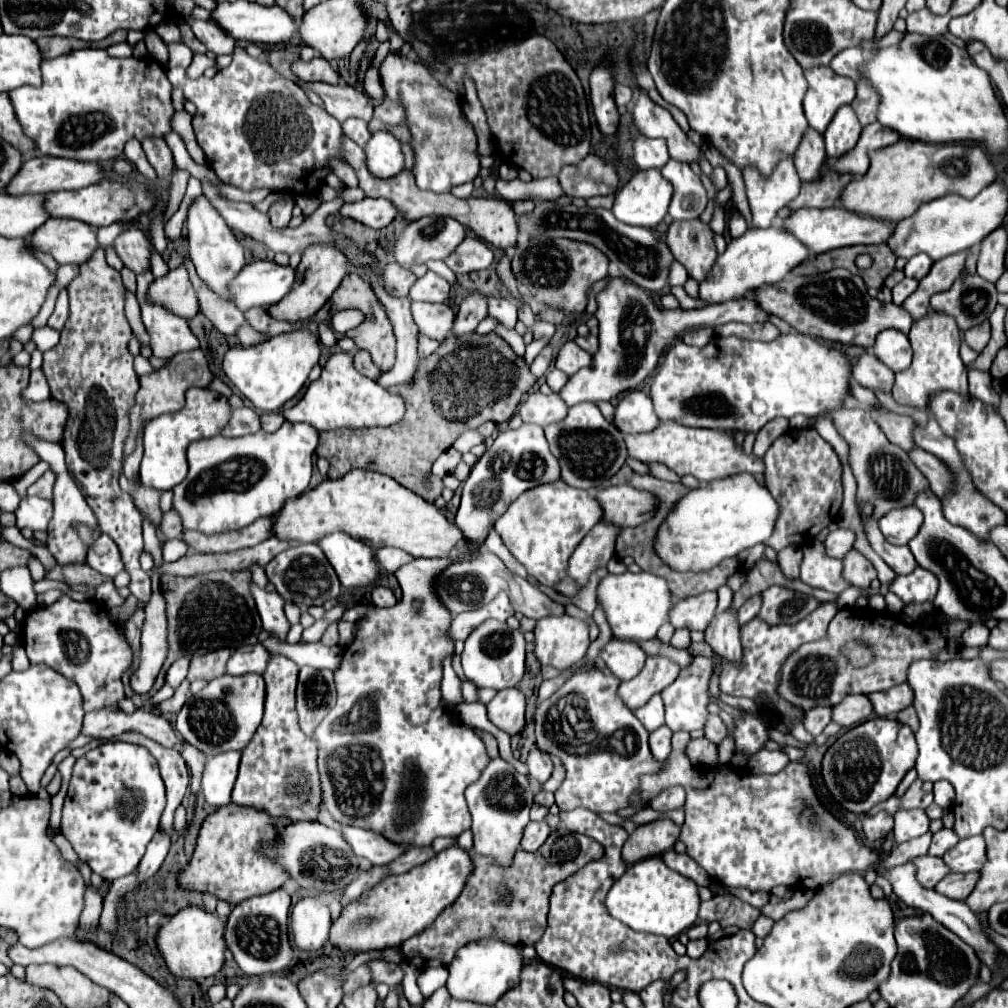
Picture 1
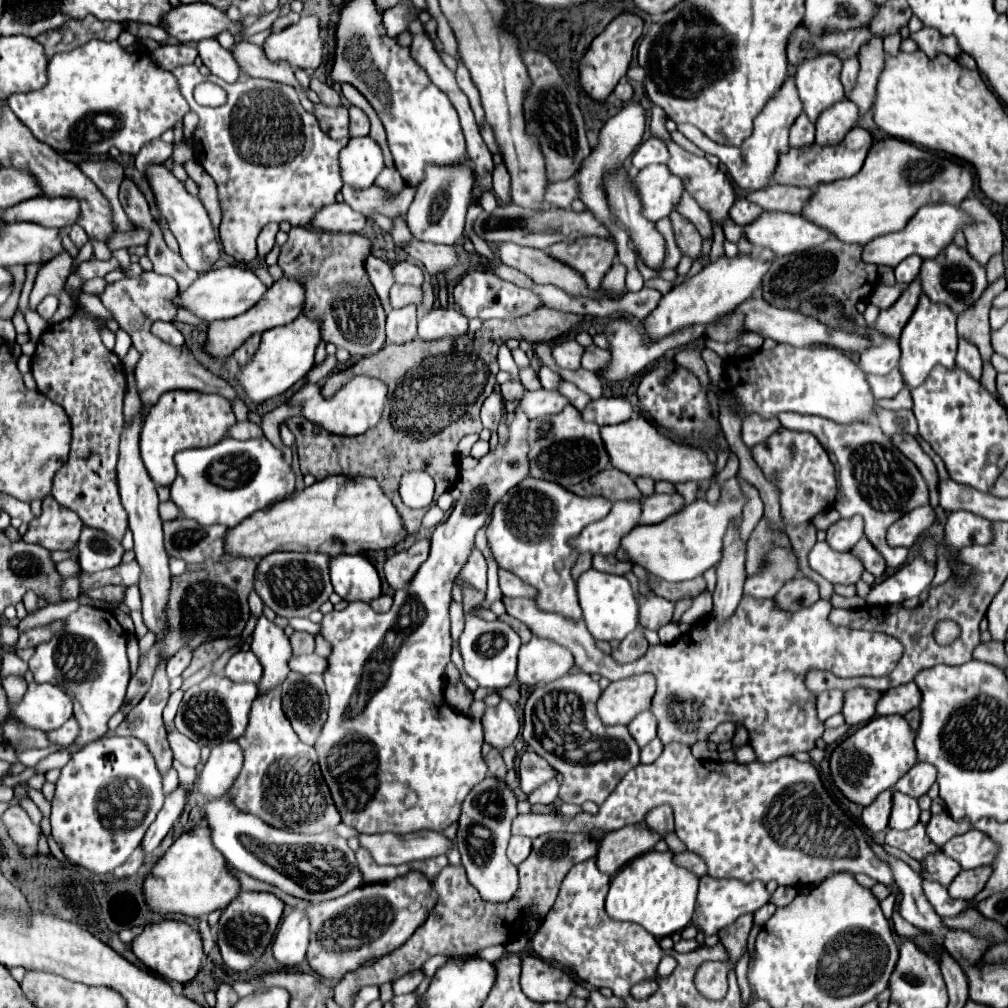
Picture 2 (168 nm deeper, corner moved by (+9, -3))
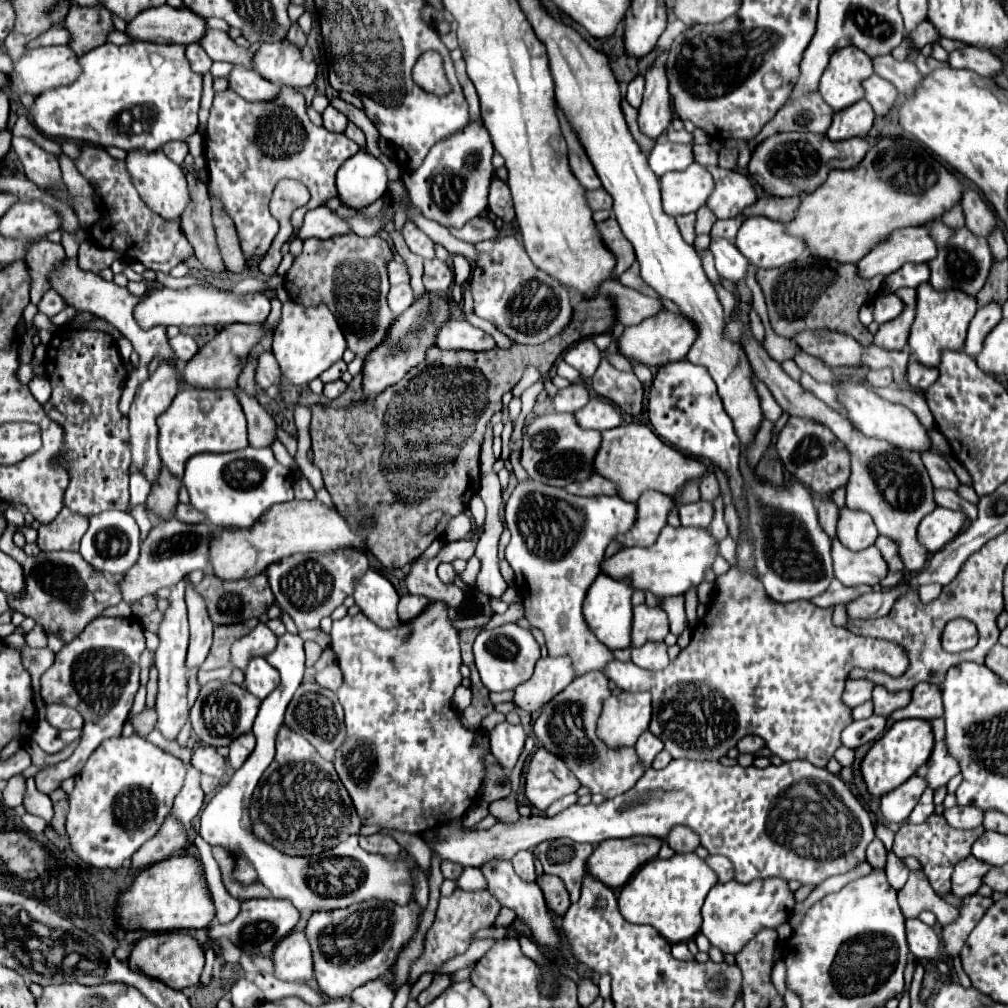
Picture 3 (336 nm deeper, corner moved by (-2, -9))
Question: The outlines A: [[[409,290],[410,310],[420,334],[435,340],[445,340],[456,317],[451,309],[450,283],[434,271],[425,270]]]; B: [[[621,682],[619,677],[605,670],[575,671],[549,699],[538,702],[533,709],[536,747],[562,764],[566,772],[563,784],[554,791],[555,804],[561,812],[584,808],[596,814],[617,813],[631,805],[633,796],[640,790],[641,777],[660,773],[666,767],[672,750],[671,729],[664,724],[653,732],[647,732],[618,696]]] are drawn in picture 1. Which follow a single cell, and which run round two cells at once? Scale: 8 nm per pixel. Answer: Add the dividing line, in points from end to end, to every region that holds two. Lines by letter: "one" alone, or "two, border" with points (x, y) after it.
A: two, border (410, 302), (430, 302), (449, 303)
B: two, border (650, 732), (647, 739), (650, 752), (658, 760), (665, 762)

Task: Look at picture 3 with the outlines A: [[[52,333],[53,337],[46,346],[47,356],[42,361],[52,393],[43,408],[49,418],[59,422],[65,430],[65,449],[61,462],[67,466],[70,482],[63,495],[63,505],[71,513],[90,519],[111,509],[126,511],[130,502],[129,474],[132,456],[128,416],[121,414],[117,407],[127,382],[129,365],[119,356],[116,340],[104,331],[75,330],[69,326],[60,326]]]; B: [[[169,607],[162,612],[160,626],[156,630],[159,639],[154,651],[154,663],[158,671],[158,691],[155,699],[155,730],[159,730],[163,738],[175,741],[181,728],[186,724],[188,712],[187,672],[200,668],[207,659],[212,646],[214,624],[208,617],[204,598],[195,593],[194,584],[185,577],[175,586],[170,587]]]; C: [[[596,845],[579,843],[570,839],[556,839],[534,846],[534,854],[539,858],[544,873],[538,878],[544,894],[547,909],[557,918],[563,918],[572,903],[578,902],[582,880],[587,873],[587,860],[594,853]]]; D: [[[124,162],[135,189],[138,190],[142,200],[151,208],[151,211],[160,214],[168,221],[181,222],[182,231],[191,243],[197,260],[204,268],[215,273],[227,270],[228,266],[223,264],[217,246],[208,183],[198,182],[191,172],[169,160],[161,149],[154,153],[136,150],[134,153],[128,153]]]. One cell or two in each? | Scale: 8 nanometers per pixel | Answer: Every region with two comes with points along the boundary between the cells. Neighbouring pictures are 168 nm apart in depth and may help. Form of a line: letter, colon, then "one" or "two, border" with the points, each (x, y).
A: one
B: two, border (184, 580), (184, 601), (189, 627), (189, 640), (184, 660), (187, 671)
C: two, border (543, 873), (557, 876), (572, 902)
D: two, border (185, 170), (184, 173), (191, 199), (184, 218), (180, 221)

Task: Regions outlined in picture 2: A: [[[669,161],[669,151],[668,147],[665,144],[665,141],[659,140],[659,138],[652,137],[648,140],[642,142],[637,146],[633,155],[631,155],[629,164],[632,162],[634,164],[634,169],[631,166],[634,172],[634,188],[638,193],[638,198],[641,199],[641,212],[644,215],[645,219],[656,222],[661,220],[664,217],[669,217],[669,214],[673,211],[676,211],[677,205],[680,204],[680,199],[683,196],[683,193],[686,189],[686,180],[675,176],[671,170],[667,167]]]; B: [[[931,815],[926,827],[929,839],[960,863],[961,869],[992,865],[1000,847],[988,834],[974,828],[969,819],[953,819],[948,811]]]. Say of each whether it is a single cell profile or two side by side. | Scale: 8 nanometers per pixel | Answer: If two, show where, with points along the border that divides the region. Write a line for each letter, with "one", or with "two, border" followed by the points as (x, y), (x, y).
A: two, border (666, 165), (651, 163), (636, 171)
B: two, border (972, 827), (963, 833), (954, 835), (942, 847)

